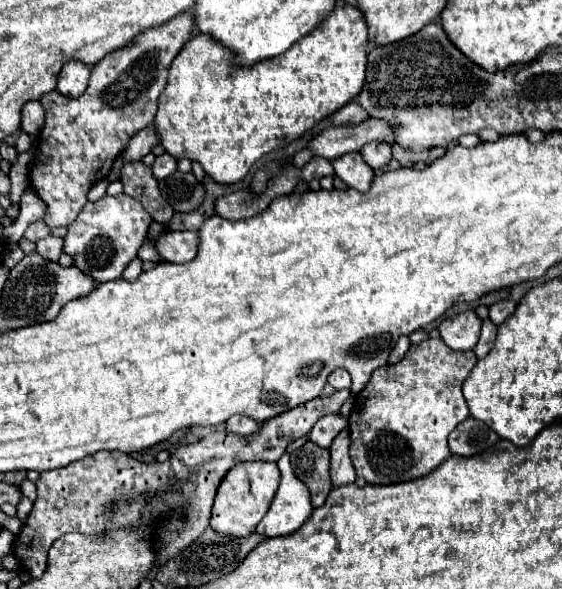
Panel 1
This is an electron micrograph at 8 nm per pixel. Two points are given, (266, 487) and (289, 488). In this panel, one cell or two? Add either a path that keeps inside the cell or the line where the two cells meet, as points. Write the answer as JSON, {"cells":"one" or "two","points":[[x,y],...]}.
{"cells":"two","points":[[256,533],[256,528],[266,515],[266,512],[268,512],[271,501],[274,499],[281,482],[281,474],[277,462]]}

